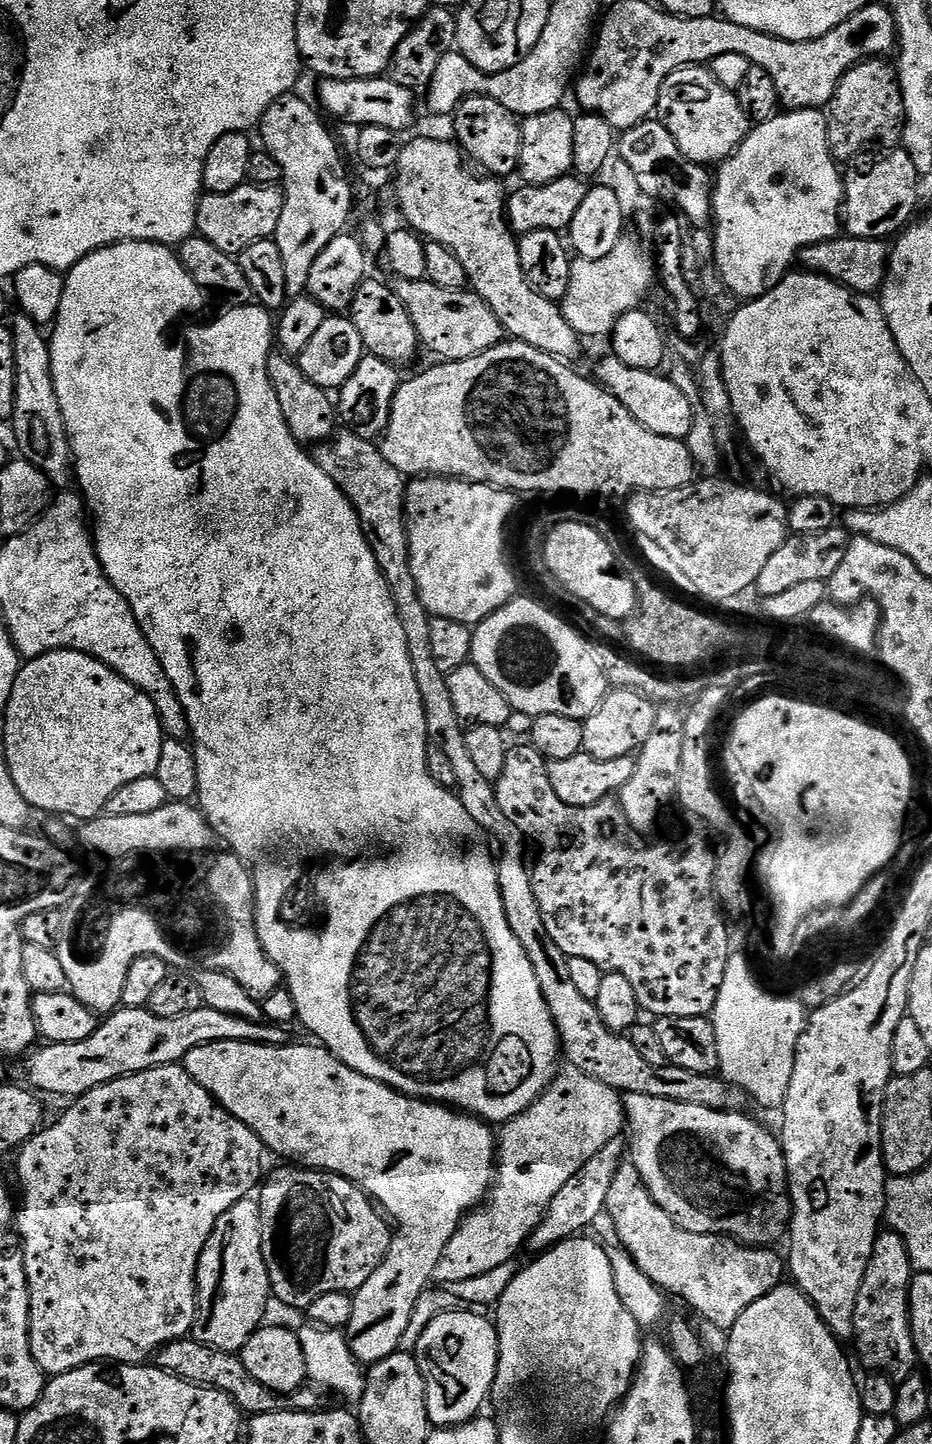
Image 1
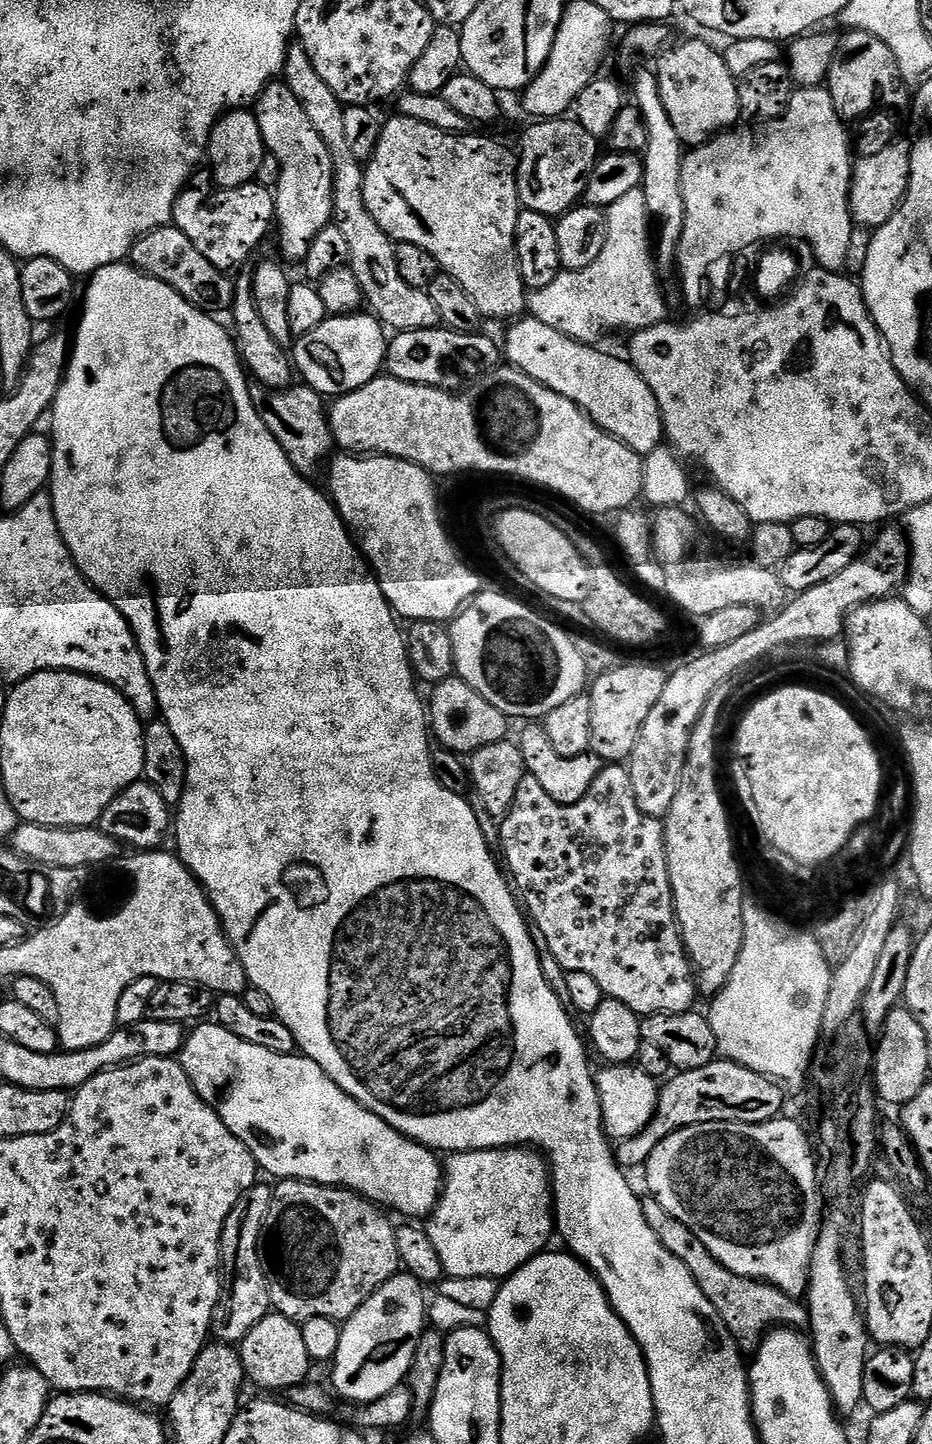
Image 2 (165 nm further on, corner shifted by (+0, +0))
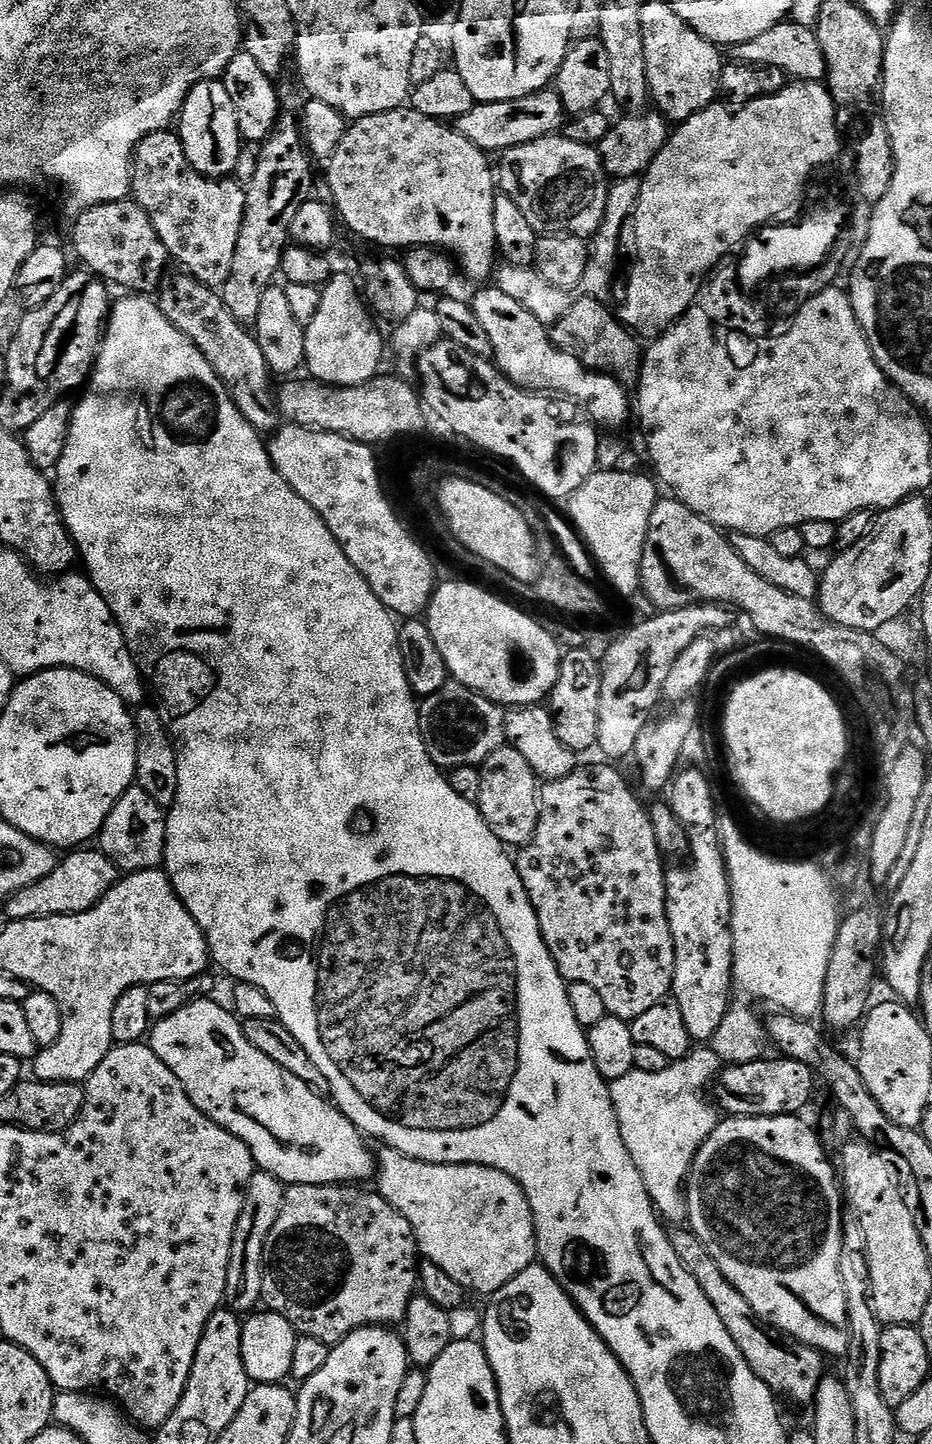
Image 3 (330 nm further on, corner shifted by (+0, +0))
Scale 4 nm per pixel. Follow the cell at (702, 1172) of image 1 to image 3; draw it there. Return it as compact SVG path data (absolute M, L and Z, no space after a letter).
M799 1115L790 1116L734 1116L724 1118L717 1123L715 1130L706 1138L706 1142L698 1150L688 1172L686 1195L688 1197L687 1227L703 1242L710 1258L718 1262L722 1274L739 1290L742 1298L750 1302L750 1306L761 1321L771 1324L780 1332L792 1336L799 1344L817 1348L825 1357L847 1357L850 1346L850 1330L846 1314L846 1294L842 1290L842 1274L840 1259L842 1258L842 1234L844 1233L845 1213L840 1213L840 1196L842 1200L842 1184L838 1172L832 1169L828 1156L824 1153L824 1144L816 1137L816 1132Z

